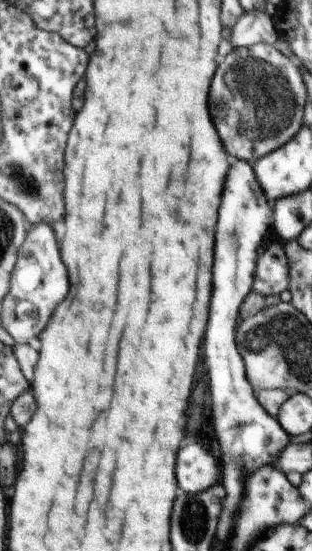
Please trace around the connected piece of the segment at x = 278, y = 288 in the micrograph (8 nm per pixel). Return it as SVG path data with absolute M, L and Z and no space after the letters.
M270 243L258 256L252 291L262 297L280 295L282 291L289 289L289 283L288 257L283 245Z

